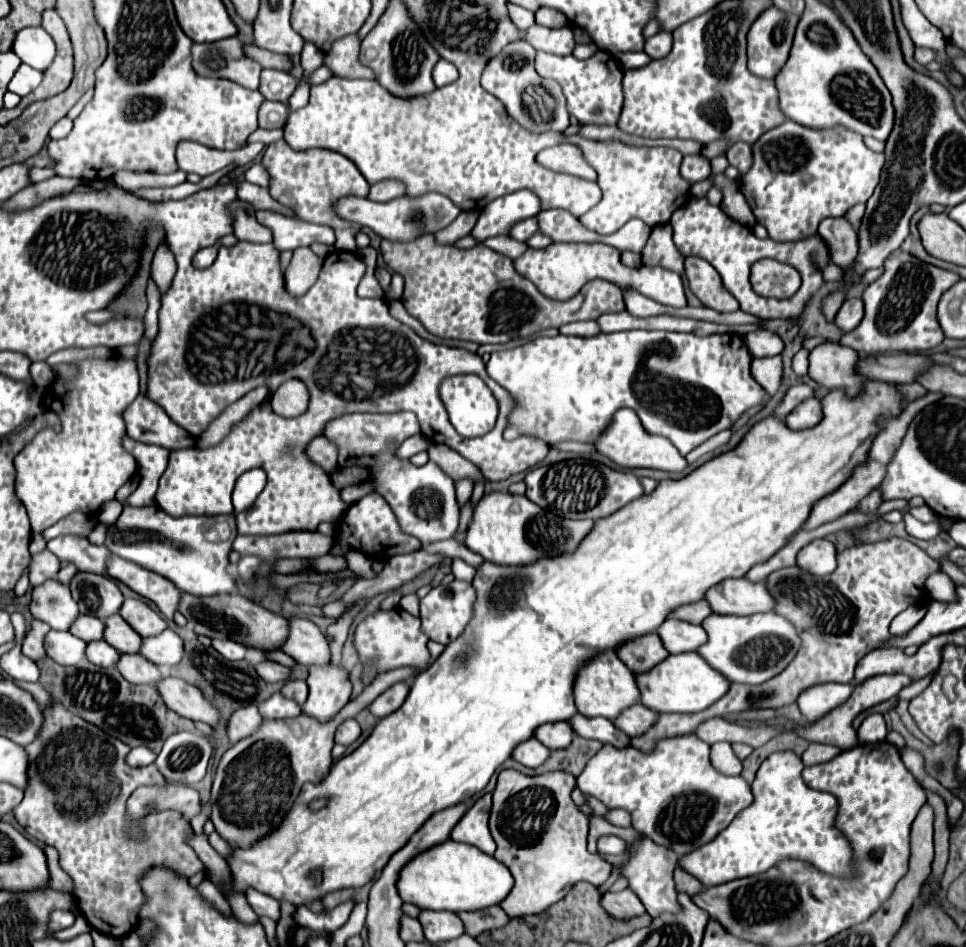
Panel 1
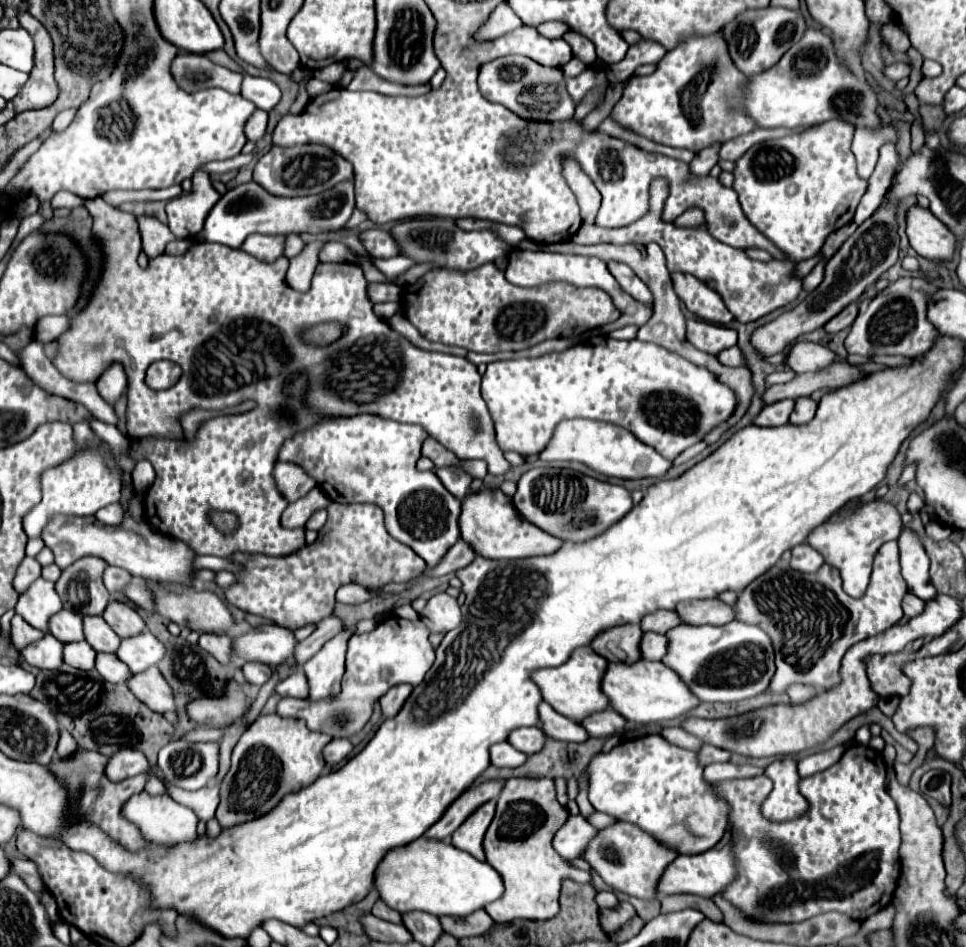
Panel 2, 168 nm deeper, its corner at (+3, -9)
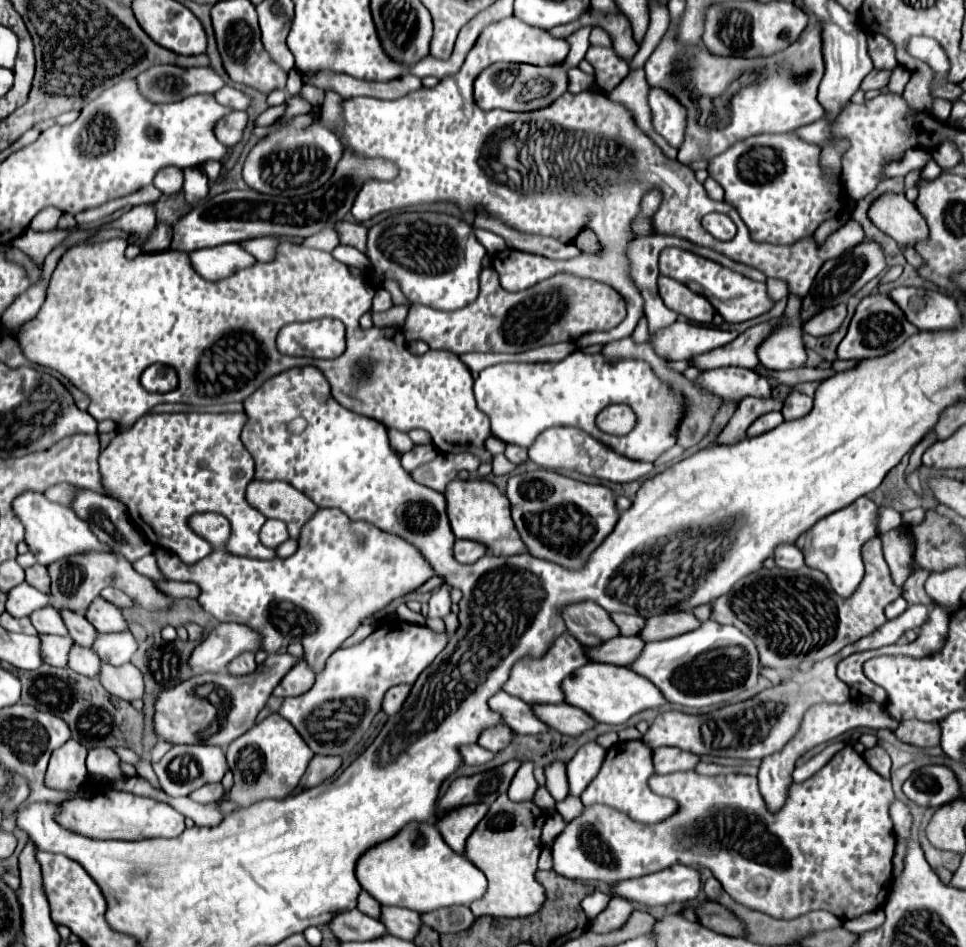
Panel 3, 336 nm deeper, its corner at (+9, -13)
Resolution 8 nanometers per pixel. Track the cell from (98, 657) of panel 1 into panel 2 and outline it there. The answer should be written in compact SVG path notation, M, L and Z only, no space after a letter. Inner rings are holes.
M86 641L68 643L64 645L64 661L76 669L94 669L96 651Z

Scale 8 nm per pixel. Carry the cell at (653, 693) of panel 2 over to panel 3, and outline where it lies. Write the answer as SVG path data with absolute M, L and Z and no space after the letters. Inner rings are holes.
M604 663L582 665L582 669L574 673L574 677L566 677L566 681L562 681L562 691L566 693L568 705L586 711L598 723L608 723L608 725L622 725L632 715L666 703L666 699L656 689L656 685L652 685L646 677L638 677L626 667L604 665Z

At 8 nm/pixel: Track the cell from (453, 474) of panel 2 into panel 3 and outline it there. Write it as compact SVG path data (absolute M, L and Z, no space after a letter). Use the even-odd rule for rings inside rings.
M464 451L464 453L438 453L438 457L434 461L428 461L420 467L416 467L414 471L410 471L410 477L434 491L444 491L446 485L456 479L458 471L466 469L470 475L476 475L478 471L478 457L474 457L472 453Z

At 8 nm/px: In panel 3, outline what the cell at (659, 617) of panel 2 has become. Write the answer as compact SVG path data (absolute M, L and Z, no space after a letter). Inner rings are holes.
M610 613L614 625L618 625L620 635L636 635L644 627L644 617L640 615L626 615L626 613Z

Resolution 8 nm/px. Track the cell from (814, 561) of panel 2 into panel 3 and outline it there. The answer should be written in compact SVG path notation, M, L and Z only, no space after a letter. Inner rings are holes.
M782 543L774 551L774 561L782 569L800 569L804 567L804 555L802 551L792 543Z

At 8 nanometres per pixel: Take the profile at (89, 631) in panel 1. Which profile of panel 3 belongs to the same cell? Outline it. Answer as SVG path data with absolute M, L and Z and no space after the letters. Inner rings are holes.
M46 605L46 607L38 609L38 611L34 611L34 613L30 615L30 621L32 621L32 625L36 627L38 633L68 635L66 625L64 625L60 613L58 613L54 607L50 607L50 605Z

